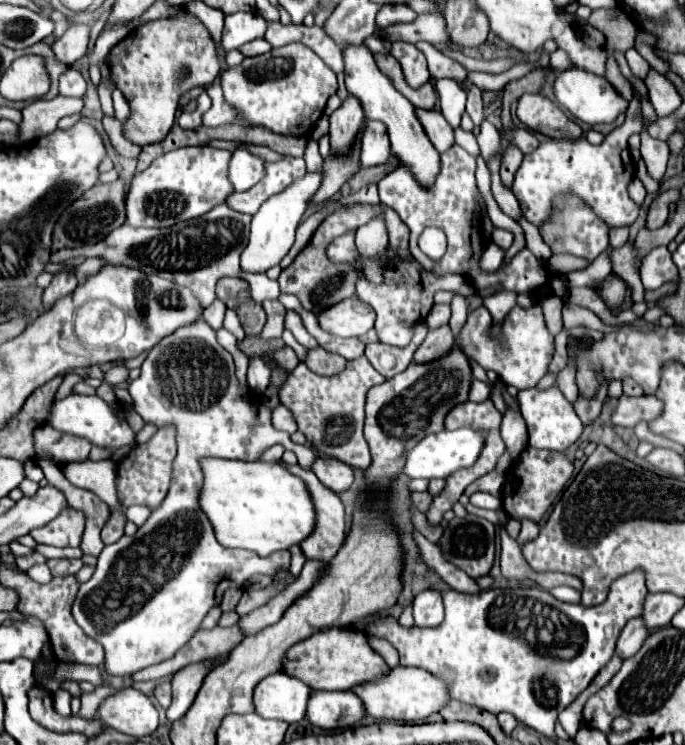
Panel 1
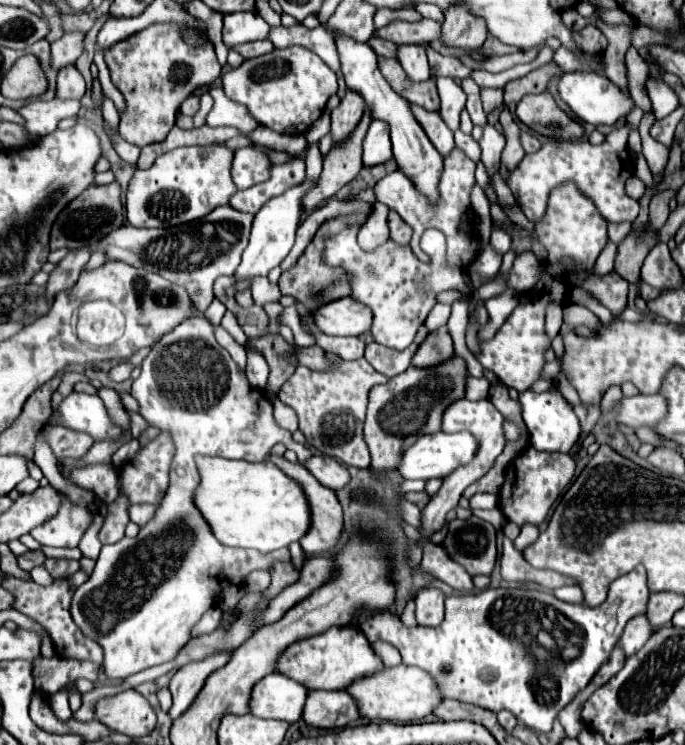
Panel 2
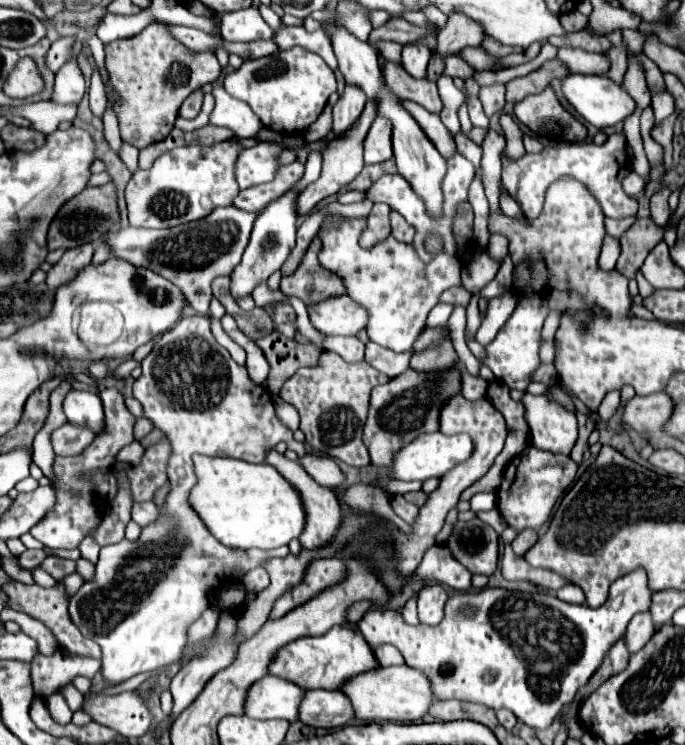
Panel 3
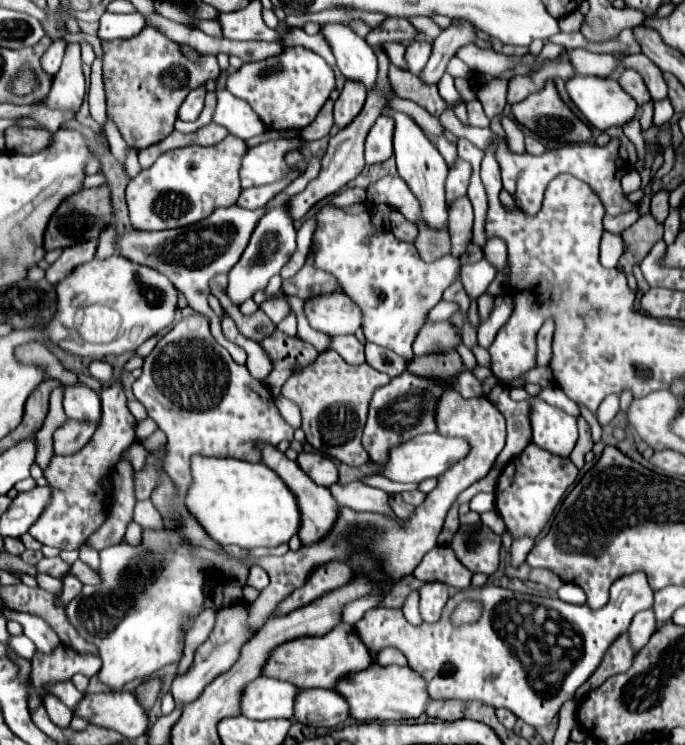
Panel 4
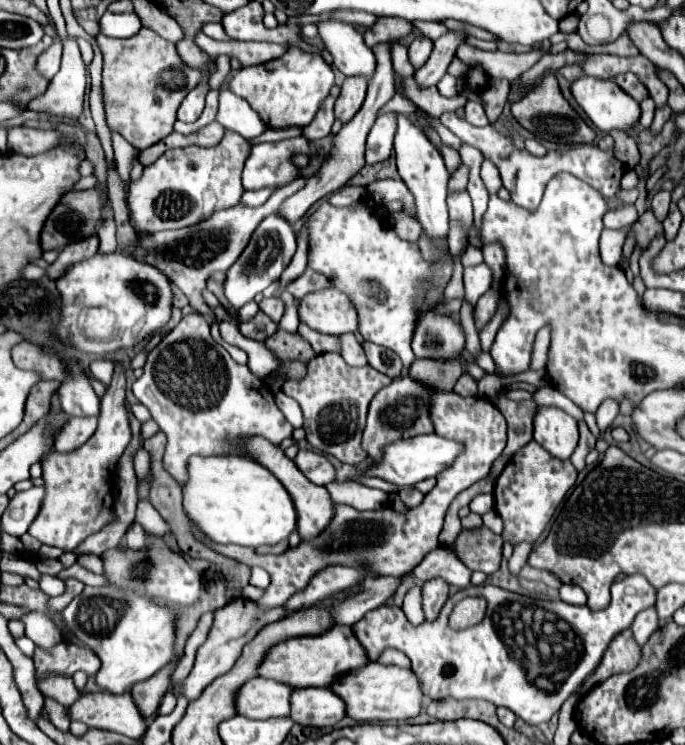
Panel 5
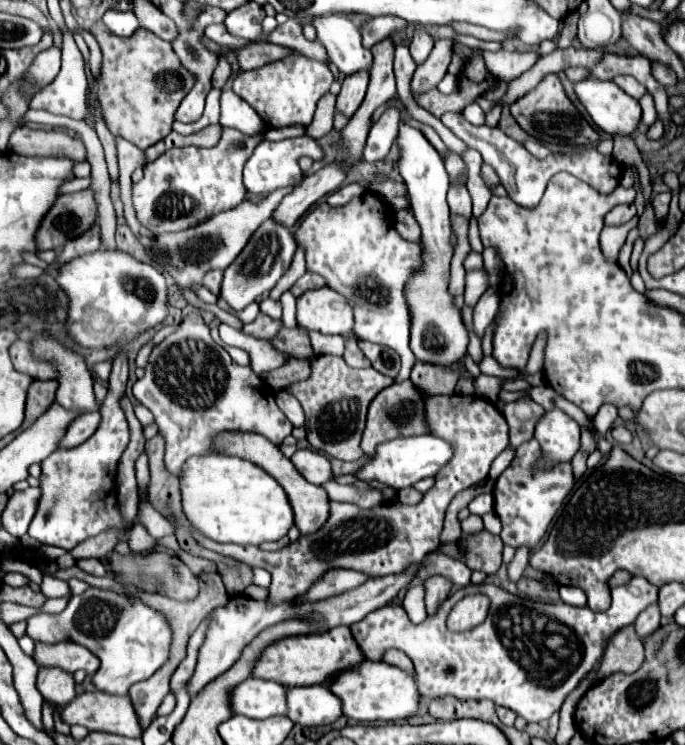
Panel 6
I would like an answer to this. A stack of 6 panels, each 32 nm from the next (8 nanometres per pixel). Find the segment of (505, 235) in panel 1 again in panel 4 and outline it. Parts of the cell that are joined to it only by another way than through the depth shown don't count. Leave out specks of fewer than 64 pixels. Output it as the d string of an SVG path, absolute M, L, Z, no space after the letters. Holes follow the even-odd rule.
M490 238L484 246L484 258L496 268L496 272L502 272L502 268L506 266L506 244L502 244L502 240L498 238Z

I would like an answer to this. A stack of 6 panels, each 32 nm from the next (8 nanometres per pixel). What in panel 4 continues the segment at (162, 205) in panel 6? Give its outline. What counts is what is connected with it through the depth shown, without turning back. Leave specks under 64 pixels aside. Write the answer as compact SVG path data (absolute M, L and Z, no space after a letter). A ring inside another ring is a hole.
M228 134L220 144L210 146L210 148L186 146L186 148L176 148L176 150L164 152L148 170L142 170L136 178L132 178L128 182L126 202L128 202L132 226L140 228L140 230L182 228L182 226L188 226L188 224L208 218L216 208L234 206L242 192L238 170L240 170L240 160L244 158L246 150L248 150L248 146L242 138Z

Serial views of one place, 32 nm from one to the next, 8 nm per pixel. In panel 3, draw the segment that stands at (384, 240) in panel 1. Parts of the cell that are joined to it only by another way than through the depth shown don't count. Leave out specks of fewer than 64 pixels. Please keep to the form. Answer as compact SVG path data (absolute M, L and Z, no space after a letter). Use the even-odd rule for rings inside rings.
M374 204L370 216L368 216L368 228L364 230L360 244L362 246L374 246L376 240L384 240L390 234L390 220L388 220L390 208L388 204Z

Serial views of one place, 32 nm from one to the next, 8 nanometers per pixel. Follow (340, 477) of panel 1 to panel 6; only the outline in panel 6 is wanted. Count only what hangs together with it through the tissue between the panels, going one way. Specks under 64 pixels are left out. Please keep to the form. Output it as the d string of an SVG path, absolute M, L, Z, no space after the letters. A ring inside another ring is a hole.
M296 450L296 454L290 458L296 470L312 484L324 484L332 478L330 462L324 454L314 450Z

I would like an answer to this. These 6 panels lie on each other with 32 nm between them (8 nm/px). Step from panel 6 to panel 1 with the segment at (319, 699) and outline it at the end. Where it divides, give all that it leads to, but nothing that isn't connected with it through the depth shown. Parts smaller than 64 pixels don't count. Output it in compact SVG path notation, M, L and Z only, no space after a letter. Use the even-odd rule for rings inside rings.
M314 692L308 698L306 720L318 728L348 728L358 724L364 716L364 706L352 692Z

